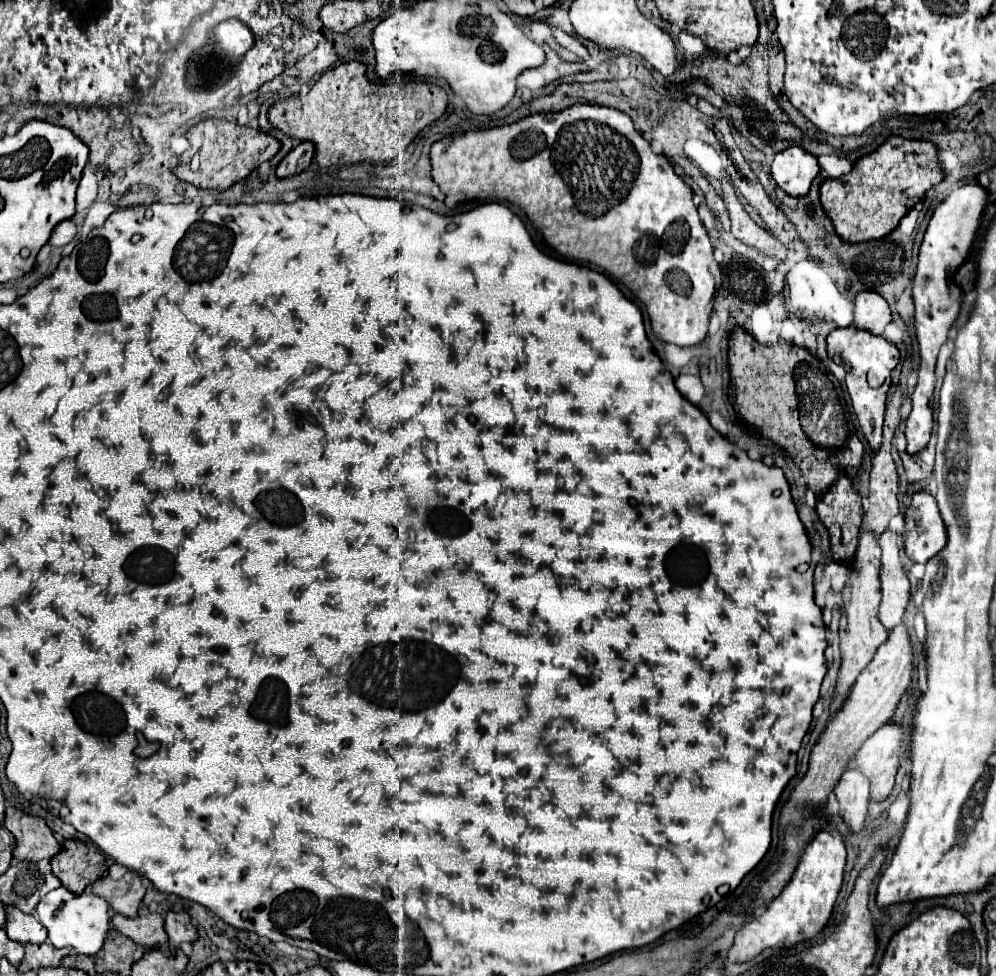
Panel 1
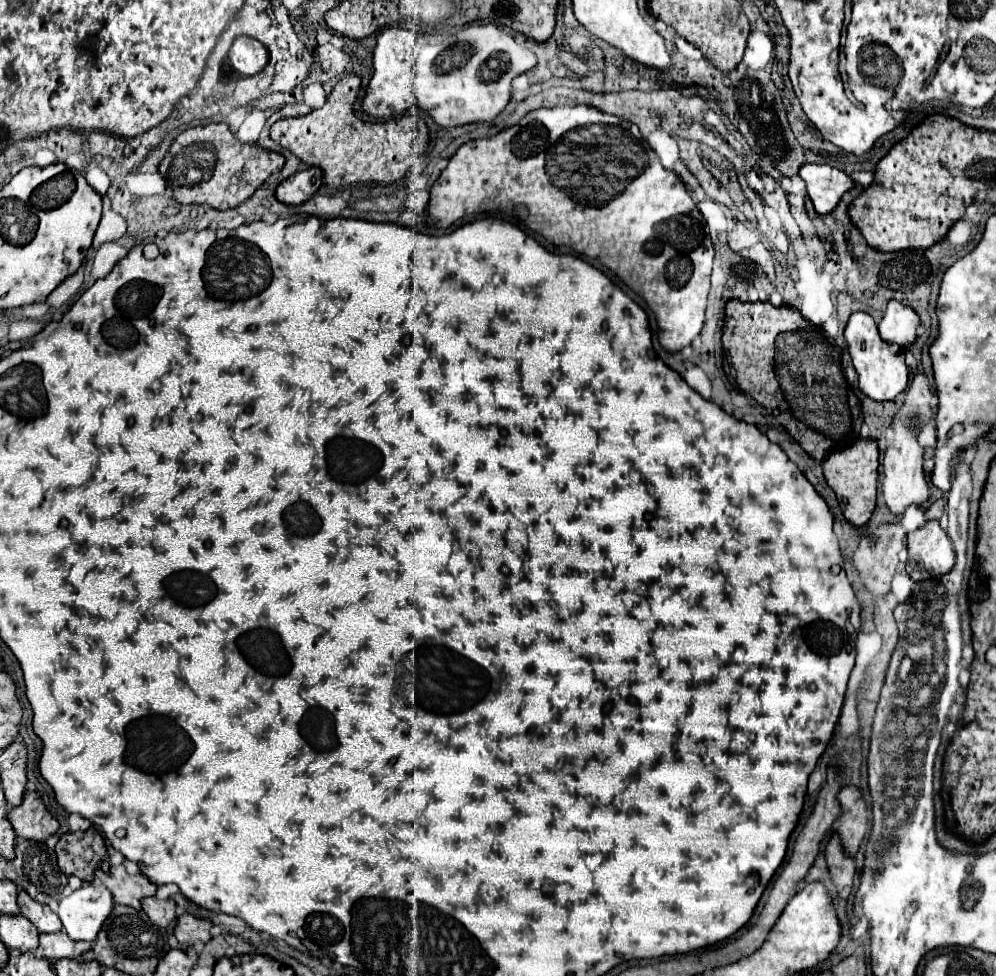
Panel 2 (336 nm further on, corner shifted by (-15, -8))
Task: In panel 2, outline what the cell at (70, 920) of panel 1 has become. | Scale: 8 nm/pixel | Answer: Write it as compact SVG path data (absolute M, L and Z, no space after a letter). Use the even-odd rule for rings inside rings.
M84 884L60 900L58 916L72 940L94 942L114 908L112 894L102 884Z

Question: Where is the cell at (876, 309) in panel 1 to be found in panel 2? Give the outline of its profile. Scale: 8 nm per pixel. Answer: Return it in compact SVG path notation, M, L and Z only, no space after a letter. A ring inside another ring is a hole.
M890 300L878 328L880 328L882 340L906 348L916 340L918 324L920 324L918 314L912 308L904 306L898 300Z

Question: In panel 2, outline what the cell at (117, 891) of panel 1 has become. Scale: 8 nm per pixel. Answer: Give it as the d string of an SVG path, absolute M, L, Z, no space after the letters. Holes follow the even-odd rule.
M112 866L108 874L98 872L96 874L102 884L112 892L116 904L130 906L134 910L140 910L140 900L146 896L154 896L156 884L152 884L144 874L128 874L124 866Z

